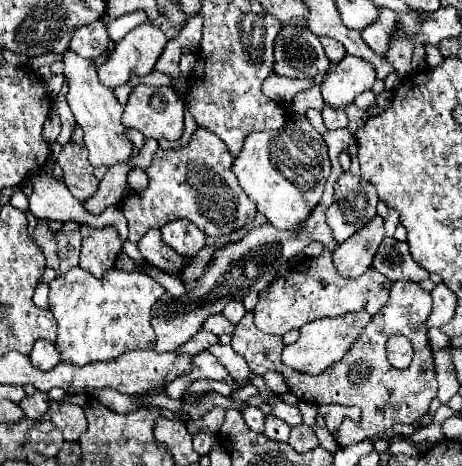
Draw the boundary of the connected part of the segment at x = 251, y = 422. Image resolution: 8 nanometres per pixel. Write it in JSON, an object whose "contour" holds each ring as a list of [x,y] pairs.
{"contour":[[[248,405],[248,407],[244,407],[244,409],[242,409],[242,415],[244,415],[246,425],[248,425],[254,433],[264,435],[264,417],[266,417],[266,415],[264,415],[258,407]]]}

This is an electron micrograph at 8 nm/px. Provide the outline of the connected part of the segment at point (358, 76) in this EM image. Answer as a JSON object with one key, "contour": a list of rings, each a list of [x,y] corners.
{"contour":[[[346,55],[336,67],[326,71],[320,83],[322,99],[332,109],[346,109],[360,93],[372,89],[374,81],[376,73],[370,63],[364,63],[364,59],[360,61],[354,55]]]}

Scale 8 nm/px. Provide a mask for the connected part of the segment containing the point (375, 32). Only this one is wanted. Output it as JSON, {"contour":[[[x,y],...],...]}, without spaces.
{"contour":[[[382,9],[380,19],[362,31],[362,39],[368,43],[368,47],[380,55],[386,55],[392,43],[392,35],[396,31],[396,13]]]}

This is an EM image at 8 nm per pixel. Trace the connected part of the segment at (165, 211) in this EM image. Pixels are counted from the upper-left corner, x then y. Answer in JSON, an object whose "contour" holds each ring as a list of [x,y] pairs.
{"contour":[[[198,127],[184,147],[166,151],[158,149],[154,153],[152,167],[146,169],[150,177],[148,189],[142,193],[132,193],[122,201],[122,211],[130,229],[128,239],[138,243],[138,239],[148,229],[160,229],[162,225],[182,217],[190,219],[210,237],[228,235],[252,223],[258,209],[256,203],[248,199],[248,195],[238,185],[238,179],[230,169],[232,161],[234,157],[224,147],[224,141],[204,127]]]}

